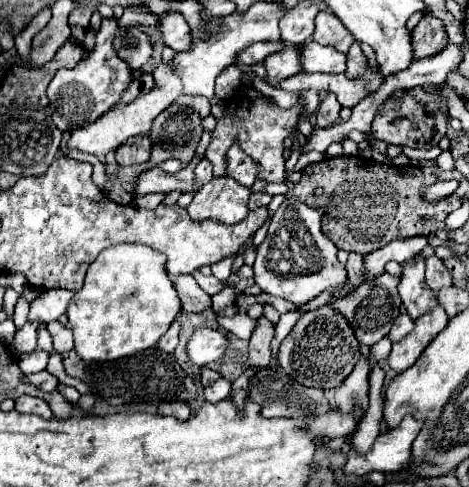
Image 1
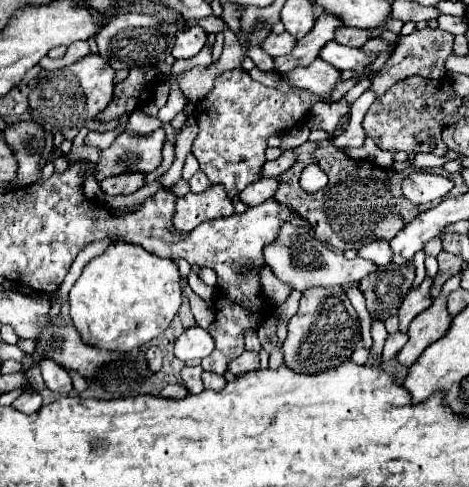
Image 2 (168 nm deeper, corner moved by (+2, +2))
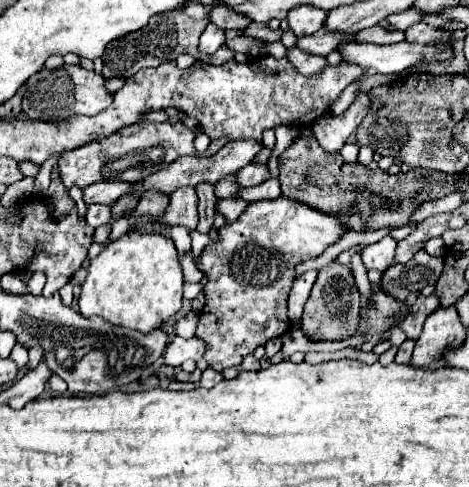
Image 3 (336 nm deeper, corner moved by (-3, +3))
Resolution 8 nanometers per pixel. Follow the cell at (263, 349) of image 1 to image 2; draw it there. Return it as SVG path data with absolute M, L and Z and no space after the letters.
M244 351L240 357L232 359L228 365L228 371L232 371L234 375L242 375L246 371L256 371L256 369L260 369L260 359L258 359L258 353L254 351Z

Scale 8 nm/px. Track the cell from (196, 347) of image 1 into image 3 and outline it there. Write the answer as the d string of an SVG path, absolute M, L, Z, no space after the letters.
M175 336L171 340L171 344L167 346L165 350L165 356L163 356L163 362L167 366L181 366L187 358L193 358L193 360L199 360L205 352L205 344L199 340L199 338L179 338Z

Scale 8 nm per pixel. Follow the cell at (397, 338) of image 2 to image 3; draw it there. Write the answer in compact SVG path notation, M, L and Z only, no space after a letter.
M405 340L405 342L399 346L399 352L397 352L397 356L395 356L395 362L399 362L399 364L409 364L409 362L411 362L413 348L415 348L415 340Z

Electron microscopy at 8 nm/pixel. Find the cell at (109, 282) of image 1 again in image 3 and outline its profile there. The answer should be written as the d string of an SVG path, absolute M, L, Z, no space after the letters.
M129 230L123 234L119 240L109 242L97 258L91 260L87 278L81 286L81 296L79 296L79 308L83 316L101 316L111 324L139 330L139 332L149 332L157 326L161 326L171 314L175 314L181 308L183 300L183 272L181 264L177 260L177 250L171 238L157 234L157 232L137 232Z

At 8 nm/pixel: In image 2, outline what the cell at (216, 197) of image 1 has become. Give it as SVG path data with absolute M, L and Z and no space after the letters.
M210 185L202 193L188 193L176 201L174 227L180 231L190 231L196 225L228 217L234 213L234 203L228 197L224 185Z

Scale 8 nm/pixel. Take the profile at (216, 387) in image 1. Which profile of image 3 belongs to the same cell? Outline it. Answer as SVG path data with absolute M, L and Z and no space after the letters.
M207 368L201 376L201 388L211 388L215 384L219 384L223 380L223 376L219 372L215 372L213 368Z

